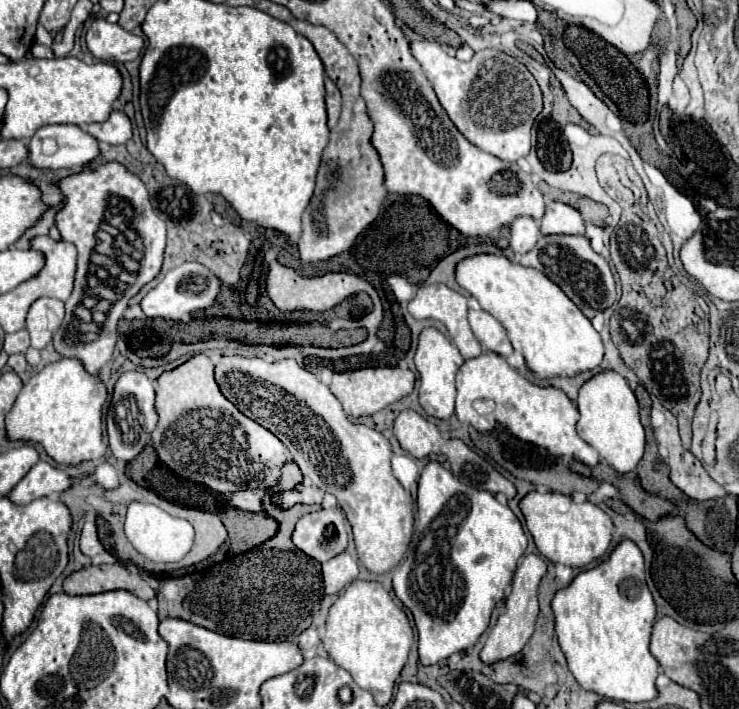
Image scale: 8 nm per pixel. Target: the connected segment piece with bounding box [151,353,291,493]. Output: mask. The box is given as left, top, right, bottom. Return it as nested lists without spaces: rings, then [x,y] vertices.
[[[203,353],[193,355],[179,367],[165,371],[157,377],[155,409],[159,421],[157,427],[151,431],[151,443],[159,459],[177,475],[195,483],[203,483],[205,487],[217,489],[219,493],[231,493],[237,489],[275,489],[281,465],[291,459],[287,447],[273,433],[245,417],[239,409],[235,409],[235,405],[231,405],[223,397],[219,385],[213,379],[213,361]]]

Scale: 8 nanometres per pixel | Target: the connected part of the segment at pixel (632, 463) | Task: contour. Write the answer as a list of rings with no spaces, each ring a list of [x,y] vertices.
[[[607,369],[597,375],[593,375],[589,381],[583,383],[577,397],[579,407],[579,421],[577,421],[577,433],[581,439],[585,439],[591,447],[599,451],[599,455],[615,467],[619,473],[629,473],[637,467],[639,459],[643,457],[645,449],[645,431],[639,421],[639,403],[627,385],[627,379],[619,373]]]

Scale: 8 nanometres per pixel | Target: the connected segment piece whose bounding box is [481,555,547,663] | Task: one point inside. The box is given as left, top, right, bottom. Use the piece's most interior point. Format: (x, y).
(513, 629)

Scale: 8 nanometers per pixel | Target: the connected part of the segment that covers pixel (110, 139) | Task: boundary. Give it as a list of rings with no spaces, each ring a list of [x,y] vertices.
[[[113,111],[107,121],[87,125],[87,133],[101,143],[119,145],[131,139],[131,121],[123,111]]]

